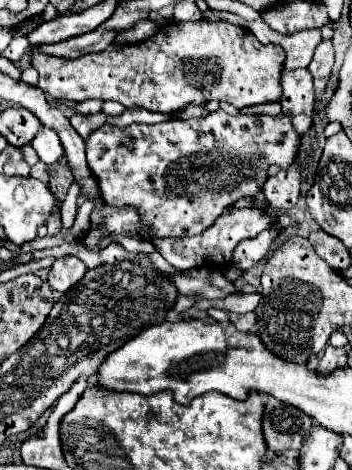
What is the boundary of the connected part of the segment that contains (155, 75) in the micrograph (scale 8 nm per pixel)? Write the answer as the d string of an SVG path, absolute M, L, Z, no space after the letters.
M173 21L155 37L105 53L63 59L31 53L39 71L41 91L67 101L117 101L127 109L143 107L157 113L177 113L189 105L225 101L237 109L281 101L281 71L285 53L279 45L263 45L255 35L225 21Z

